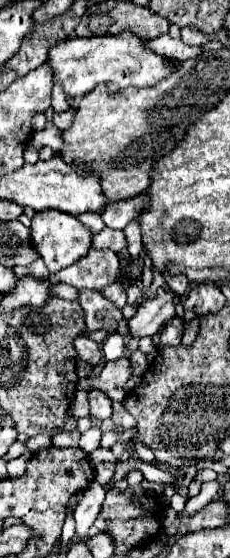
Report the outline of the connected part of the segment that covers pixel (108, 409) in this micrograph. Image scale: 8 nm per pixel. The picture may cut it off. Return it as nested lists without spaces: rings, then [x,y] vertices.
[[[100,389],[90,391],[90,413],[100,419],[112,417],[112,399],[108,397],[108,393],[104,393]]]

